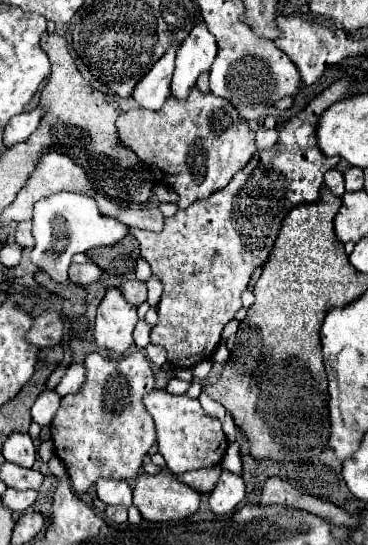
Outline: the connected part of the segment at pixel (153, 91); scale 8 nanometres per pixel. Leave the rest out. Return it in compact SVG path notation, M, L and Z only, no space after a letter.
M172 45L164 57L158 61L158 65L154 65L136 85L132 97L134 101L150 111L158 111L162 109L164 101L170 95L170 81L172 81L172 73L174 73L174 57L176 57L176 47Z

